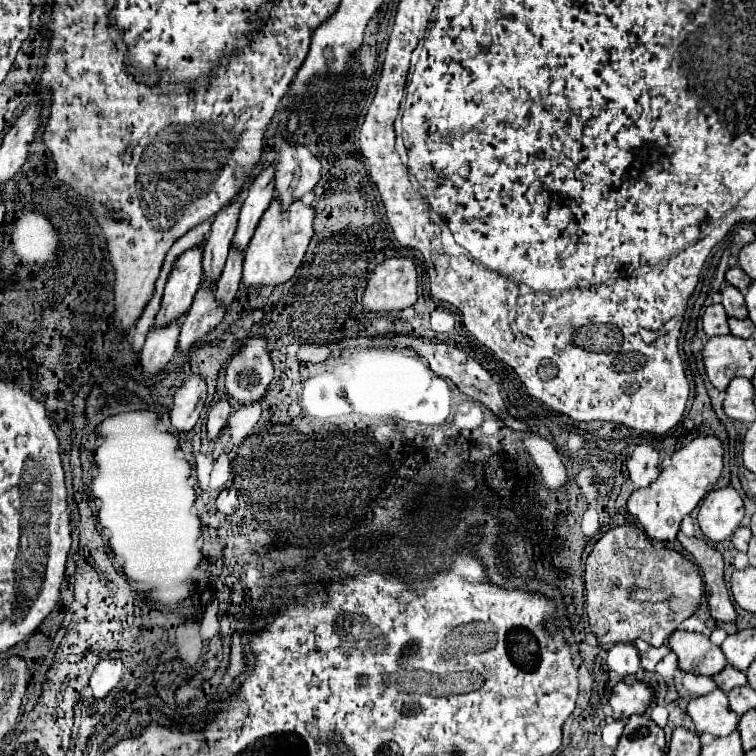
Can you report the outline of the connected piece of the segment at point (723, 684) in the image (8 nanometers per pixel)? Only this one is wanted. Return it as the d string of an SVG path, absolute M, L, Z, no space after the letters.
M727 666L727 668L723 668L719 674L713 676L713 682L717 684L719 690L729 692L729 690L735 688L735 686L745 686L745 684L747 684L747 676L745 676L745 672L735 670L733 666Z

